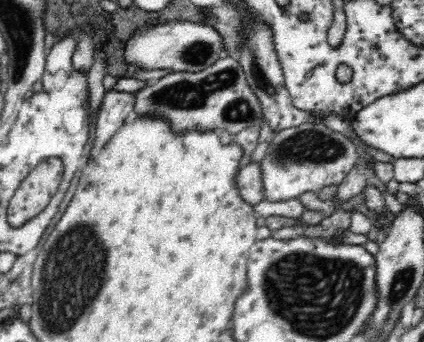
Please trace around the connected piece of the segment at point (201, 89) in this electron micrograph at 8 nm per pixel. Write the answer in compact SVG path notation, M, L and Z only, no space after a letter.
M222 57L215 60L212 65L201 71L168 73L156 82L146 83L137 91L133 92L133 111L141 118L153 118L154 120L165 120L170 132L178 136L184 136L188 132L228 132L235 135L244 127L262 125L261 108L253 90L246 82L245 72L236 58Z

